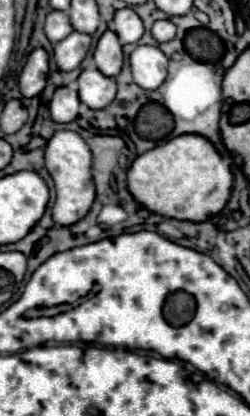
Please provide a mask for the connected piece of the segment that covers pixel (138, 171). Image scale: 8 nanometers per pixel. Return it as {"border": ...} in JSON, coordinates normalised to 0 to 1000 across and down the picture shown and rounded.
{"border":[[[724,322],[548,375],[508,413],[508,438],[516,462],[588,505],[668,524],[812,534],[900,500],[932,452],[932,413],[844,341],[788,332],[788,322]]]}

